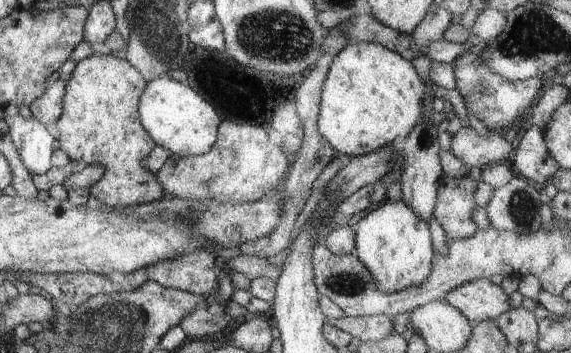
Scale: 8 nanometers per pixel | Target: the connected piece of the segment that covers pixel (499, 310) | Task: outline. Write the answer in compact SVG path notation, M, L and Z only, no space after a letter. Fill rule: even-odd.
M488 279L472 280L454 288L444 299L474 320L474 326L486 320L495 321L502 313L512 310L509 294Z

